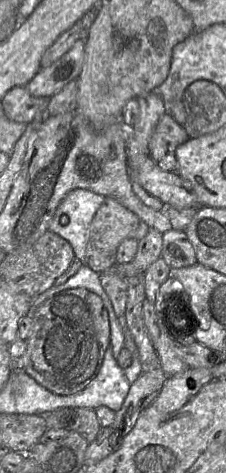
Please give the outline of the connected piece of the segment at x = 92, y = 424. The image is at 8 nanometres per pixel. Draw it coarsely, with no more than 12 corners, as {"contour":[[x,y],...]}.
{"contour":[[60,408],[47,429],[77,432],[89,444],[101,431],[93,409]]}

